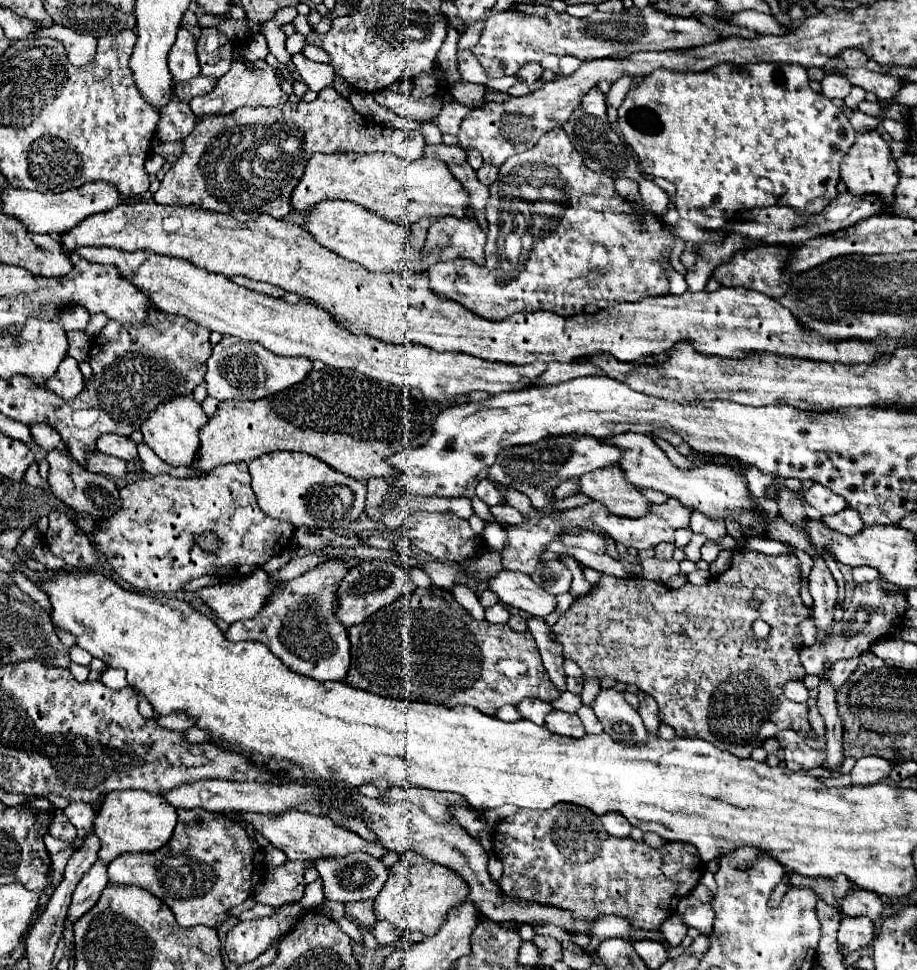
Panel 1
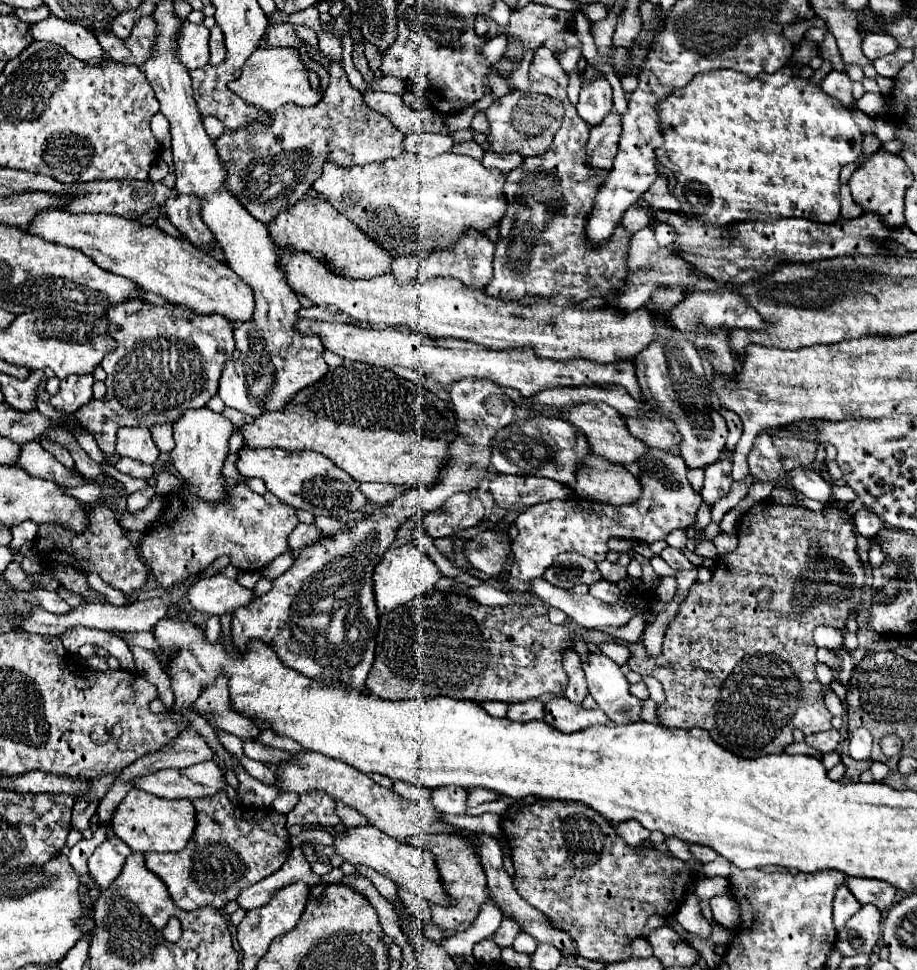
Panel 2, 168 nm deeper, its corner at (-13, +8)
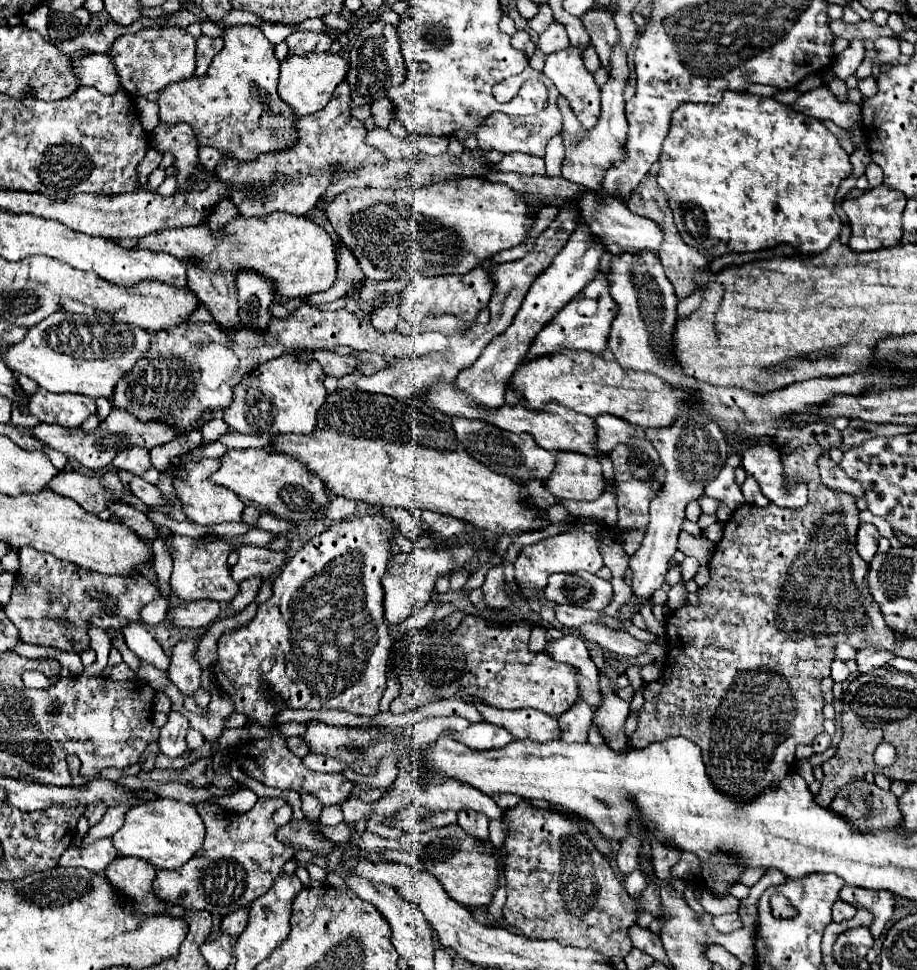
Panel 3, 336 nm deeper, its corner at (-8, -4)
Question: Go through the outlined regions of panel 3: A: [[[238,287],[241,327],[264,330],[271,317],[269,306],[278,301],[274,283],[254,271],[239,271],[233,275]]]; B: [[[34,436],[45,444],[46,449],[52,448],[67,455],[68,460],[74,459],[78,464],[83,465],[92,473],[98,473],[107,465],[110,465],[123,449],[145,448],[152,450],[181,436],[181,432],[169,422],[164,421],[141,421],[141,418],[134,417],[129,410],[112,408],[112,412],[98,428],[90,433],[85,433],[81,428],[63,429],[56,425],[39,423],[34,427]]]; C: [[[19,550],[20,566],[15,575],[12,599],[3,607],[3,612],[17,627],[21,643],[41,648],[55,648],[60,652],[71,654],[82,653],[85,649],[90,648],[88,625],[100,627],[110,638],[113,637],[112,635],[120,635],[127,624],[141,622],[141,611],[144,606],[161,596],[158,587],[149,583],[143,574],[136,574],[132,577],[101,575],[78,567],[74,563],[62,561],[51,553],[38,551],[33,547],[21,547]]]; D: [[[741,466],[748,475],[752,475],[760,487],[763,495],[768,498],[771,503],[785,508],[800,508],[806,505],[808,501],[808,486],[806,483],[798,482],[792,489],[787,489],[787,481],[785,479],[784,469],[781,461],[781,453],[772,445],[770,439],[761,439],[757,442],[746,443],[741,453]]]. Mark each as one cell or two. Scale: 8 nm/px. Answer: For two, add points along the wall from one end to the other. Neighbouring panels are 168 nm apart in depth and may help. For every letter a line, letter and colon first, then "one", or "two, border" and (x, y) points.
A: one
B: one
C: one
D: one

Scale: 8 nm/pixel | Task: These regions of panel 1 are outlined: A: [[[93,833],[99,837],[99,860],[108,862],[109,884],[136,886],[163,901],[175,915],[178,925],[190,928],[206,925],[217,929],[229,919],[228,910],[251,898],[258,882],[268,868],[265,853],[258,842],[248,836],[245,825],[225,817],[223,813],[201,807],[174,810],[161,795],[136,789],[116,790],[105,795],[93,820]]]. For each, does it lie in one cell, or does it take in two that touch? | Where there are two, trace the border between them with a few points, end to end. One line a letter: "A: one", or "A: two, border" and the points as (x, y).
A: two, border (177, 810), (176, 824), (172, 835), (160, 848), (151, 852), (119, 854), (109, 863)

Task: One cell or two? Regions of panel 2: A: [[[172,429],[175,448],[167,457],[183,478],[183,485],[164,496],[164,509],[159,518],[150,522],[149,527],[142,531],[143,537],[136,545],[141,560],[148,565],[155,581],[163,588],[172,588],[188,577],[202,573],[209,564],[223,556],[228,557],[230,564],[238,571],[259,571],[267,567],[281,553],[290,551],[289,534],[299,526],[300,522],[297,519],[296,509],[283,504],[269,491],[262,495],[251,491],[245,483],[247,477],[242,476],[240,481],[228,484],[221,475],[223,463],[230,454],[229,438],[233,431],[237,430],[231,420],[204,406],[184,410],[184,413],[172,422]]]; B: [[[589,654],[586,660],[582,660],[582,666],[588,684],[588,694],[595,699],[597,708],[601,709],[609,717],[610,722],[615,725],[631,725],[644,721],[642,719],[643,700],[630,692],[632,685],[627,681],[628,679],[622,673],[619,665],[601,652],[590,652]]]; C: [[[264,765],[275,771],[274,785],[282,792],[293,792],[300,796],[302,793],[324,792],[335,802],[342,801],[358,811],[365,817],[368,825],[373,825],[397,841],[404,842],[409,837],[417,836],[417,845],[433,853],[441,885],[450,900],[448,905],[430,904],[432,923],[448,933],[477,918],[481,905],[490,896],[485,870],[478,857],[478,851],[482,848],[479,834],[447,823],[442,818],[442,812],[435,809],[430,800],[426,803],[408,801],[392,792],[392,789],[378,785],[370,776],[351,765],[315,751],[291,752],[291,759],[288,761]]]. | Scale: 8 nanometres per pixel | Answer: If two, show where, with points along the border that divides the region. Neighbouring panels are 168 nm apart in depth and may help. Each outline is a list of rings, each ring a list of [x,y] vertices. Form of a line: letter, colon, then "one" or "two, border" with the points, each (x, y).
A: two, border (183, 484), (199, 496), (216, 501), (224, 498), (224, 488), (228, 484)
B: one
C: two, border (417, 836), (422, 833), (429, 835), (433, 833), (458, 835), (477, 851)

